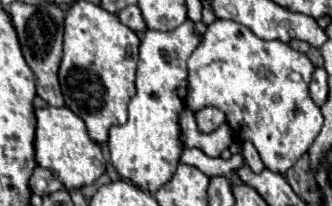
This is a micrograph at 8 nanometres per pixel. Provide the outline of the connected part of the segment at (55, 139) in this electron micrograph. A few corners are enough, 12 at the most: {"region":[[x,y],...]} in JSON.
{"region":[[68,107],[36,109],[34,159],[66,189],[106,171]]}

